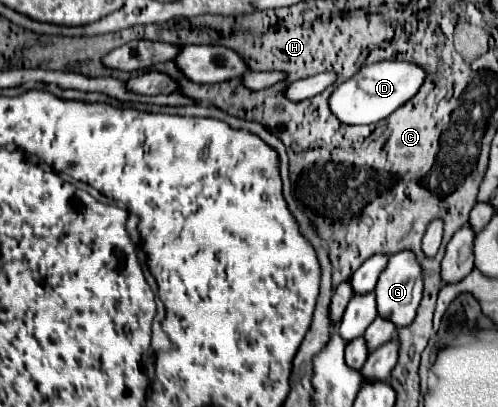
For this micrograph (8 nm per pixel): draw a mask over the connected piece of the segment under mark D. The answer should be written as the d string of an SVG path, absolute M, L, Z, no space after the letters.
M399 60L375 62L359 68L359 72L353 78L345 80L333 90L333 94L329 96L329 110L343 124L351 126L375 124L387 118L399 106L403 106L409 98L413 98L421 88L423 80L425 80L425 70L411 62L399 62Z

